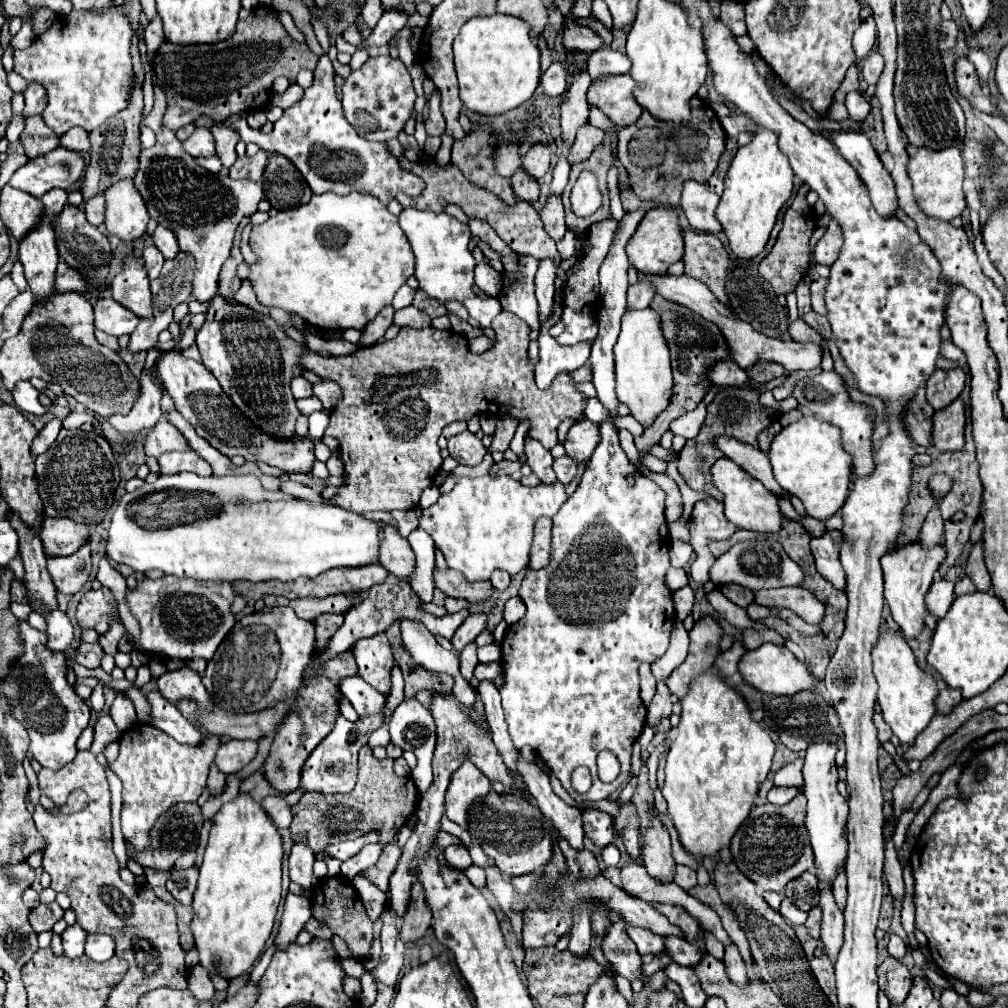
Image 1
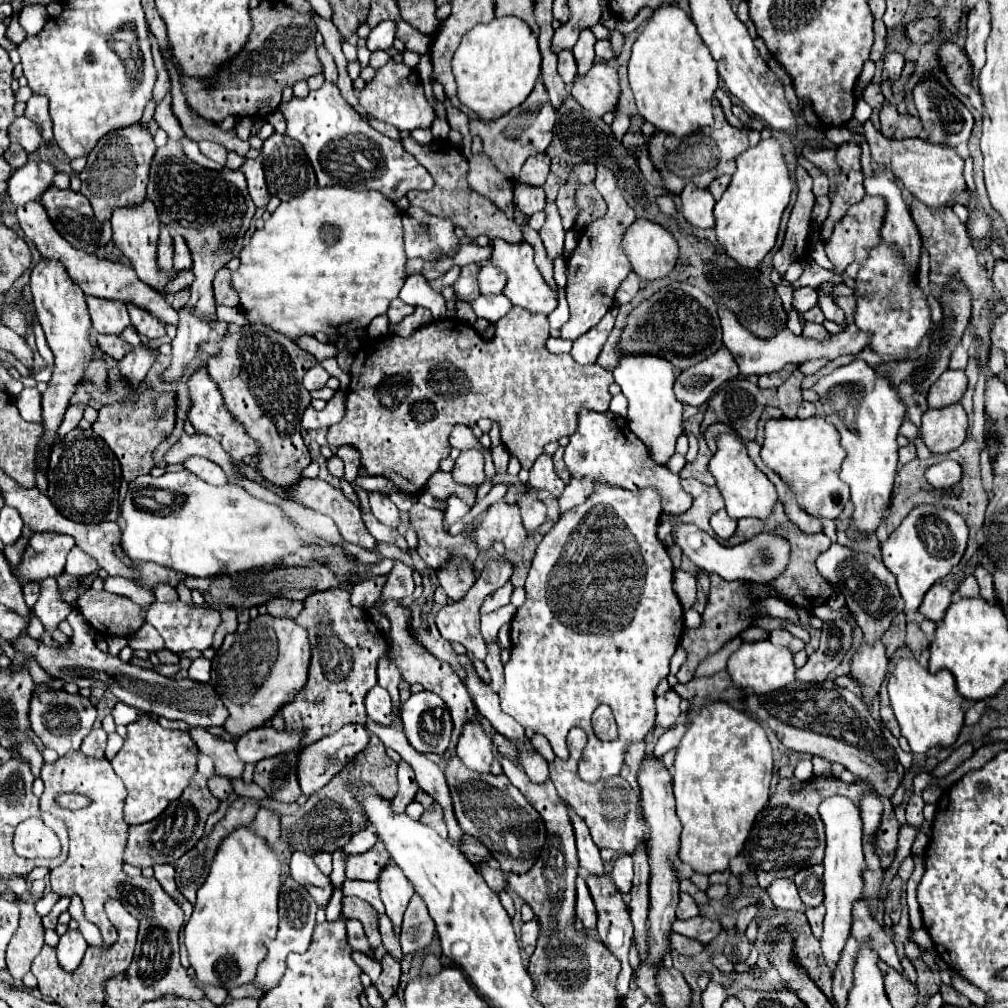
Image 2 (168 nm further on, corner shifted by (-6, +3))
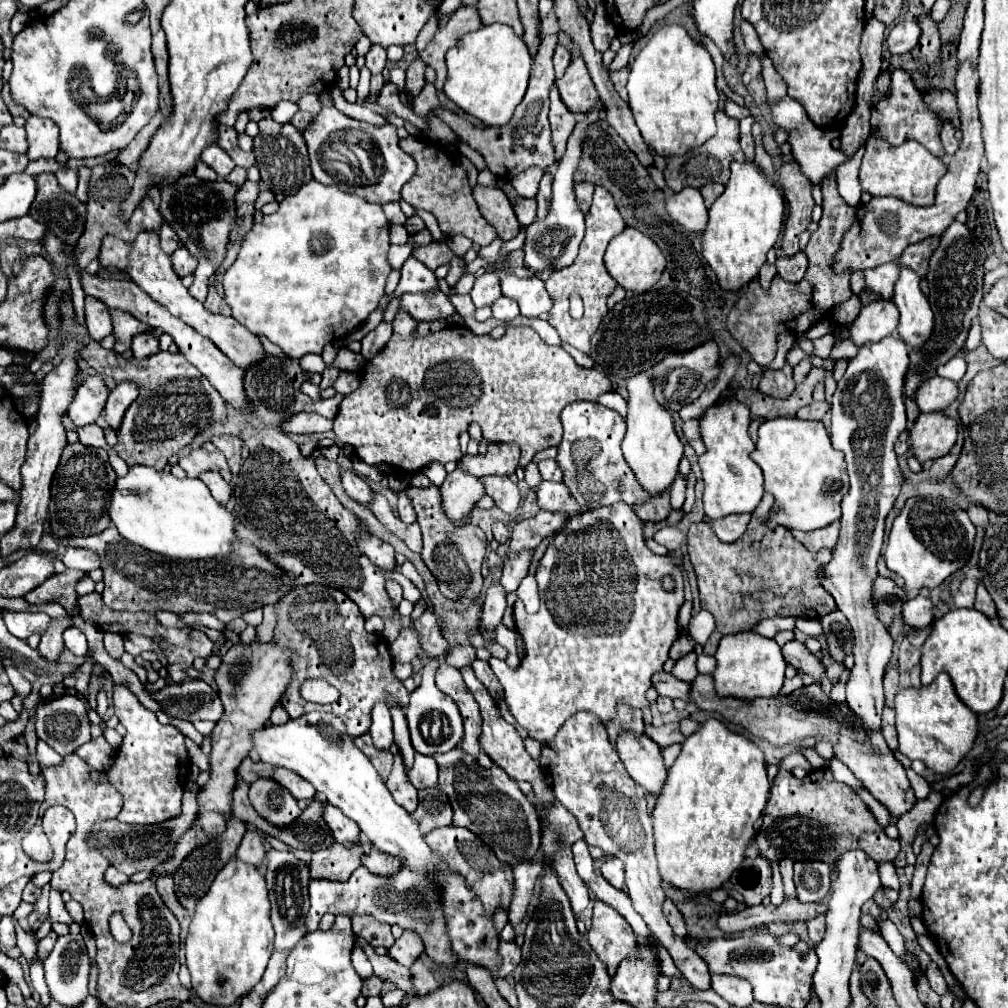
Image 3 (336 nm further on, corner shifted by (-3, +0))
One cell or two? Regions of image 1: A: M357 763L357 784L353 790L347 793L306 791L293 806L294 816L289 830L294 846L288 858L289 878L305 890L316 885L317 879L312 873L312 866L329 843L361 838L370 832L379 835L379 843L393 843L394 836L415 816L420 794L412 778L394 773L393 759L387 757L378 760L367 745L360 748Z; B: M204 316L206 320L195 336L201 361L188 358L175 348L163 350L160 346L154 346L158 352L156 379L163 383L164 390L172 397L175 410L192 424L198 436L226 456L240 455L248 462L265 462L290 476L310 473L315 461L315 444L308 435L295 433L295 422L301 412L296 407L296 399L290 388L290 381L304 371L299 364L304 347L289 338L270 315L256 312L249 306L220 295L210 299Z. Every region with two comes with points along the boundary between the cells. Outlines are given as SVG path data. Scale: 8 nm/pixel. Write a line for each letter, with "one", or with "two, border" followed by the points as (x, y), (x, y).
A: two, border (294, 843), (304, 840), (318, 856)
B: two, border (201, 360), (201, 363), (212, 374), (223, 392), (259, 427), (282, 437), (295, 435)

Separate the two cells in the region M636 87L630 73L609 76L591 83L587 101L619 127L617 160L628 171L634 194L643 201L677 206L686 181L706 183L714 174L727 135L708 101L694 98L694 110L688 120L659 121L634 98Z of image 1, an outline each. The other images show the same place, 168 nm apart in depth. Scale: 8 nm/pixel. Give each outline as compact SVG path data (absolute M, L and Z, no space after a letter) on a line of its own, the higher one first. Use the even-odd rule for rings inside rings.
M630 73L609 76L591 83L587 101L610 119L619 128L634 124L643 114L643 106L634 98L637 84Z
M694 98L694 110L688 120L659 121L644 110L638 121L619 129L617 160L628 171L634 194L643 201L671 206L679 205L686 181L706 183L709 180L724 153L727 139L708 101L699 98Z

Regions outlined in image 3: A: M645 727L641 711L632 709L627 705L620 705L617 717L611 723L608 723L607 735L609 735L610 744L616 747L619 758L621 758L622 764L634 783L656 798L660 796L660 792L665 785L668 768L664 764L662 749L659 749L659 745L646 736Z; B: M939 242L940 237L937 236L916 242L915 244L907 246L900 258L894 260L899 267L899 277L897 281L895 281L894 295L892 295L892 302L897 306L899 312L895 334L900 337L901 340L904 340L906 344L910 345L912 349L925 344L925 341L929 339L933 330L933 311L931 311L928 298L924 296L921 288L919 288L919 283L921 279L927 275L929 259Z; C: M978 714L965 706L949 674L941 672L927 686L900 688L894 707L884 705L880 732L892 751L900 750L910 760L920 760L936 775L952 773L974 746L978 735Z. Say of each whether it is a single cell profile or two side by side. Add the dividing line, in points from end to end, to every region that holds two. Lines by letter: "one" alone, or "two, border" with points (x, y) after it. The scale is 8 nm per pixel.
A: two, border (644, 733), (640, 734), (624, 730), (617, 736), (616, 746)
B: two, border (898, 258), (901, 263), (910, 267), (922, 277)
C: two, border (894, 707), (894, 726), (898, 748)

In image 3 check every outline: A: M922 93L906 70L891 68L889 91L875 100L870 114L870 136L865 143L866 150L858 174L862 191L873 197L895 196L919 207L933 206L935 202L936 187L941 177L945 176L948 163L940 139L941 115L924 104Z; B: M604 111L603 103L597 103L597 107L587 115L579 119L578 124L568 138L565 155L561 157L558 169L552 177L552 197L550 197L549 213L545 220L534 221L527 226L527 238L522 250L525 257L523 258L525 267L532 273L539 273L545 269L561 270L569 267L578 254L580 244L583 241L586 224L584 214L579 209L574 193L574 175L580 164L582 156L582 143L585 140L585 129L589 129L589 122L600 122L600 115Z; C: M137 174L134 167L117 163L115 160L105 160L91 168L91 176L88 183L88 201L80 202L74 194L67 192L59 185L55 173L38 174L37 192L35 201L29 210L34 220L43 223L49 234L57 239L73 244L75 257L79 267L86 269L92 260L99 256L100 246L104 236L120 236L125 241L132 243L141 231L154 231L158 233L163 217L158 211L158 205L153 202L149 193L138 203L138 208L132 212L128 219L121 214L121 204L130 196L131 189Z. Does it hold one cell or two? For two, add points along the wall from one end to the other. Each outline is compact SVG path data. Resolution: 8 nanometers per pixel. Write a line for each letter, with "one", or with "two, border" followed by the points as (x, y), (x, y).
A: two, border (870, 135), (876, 135), (893, 145), (913, 139), (924, 145), (933, 154), (944, 159)
B: one
C: two, border (86, 203), (84, 230), (74, 246)

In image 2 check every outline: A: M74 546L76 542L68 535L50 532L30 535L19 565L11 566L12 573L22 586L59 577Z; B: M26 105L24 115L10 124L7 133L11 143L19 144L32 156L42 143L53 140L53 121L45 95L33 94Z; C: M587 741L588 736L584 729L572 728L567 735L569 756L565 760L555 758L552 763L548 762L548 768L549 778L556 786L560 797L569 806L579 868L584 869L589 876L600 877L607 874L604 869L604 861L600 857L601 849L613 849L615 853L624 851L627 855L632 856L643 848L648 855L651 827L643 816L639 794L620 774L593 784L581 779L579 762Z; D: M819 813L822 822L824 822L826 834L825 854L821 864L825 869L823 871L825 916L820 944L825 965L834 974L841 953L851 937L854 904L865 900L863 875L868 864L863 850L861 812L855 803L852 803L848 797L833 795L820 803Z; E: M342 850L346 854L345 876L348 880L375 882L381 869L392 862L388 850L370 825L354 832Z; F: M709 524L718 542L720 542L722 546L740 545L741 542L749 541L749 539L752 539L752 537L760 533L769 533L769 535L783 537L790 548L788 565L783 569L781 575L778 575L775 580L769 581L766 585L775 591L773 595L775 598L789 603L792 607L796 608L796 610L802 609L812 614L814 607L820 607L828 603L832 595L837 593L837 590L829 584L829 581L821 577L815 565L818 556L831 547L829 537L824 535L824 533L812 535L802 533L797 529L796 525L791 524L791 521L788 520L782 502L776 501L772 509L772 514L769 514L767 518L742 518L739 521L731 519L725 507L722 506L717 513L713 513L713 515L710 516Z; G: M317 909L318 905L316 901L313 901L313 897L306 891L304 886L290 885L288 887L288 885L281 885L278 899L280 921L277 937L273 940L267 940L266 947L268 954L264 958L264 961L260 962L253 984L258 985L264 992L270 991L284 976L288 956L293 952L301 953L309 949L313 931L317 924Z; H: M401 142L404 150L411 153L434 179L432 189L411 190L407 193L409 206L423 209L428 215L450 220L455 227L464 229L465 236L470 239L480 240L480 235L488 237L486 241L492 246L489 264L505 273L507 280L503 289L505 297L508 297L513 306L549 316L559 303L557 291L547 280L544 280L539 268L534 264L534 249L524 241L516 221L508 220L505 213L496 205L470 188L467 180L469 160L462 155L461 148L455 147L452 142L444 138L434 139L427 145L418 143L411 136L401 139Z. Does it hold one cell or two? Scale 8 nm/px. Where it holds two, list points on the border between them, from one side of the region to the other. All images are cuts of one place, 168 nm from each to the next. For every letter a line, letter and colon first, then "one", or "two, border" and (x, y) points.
A: one
B: two, border (23, 116), (39, 129), (43, 142)
C: two, border (569, 808), (583, 821), (591, 839), (600, 849)
D: one
E: two, border (378, 842), (365, 852), (346, 854)
F: two, border (738, 521), (736, 529), (730, 538), (717, 538)
G: one
H: two, border (489, 241), (495, 237), (503, 238), (510, 242), (523, 241)

